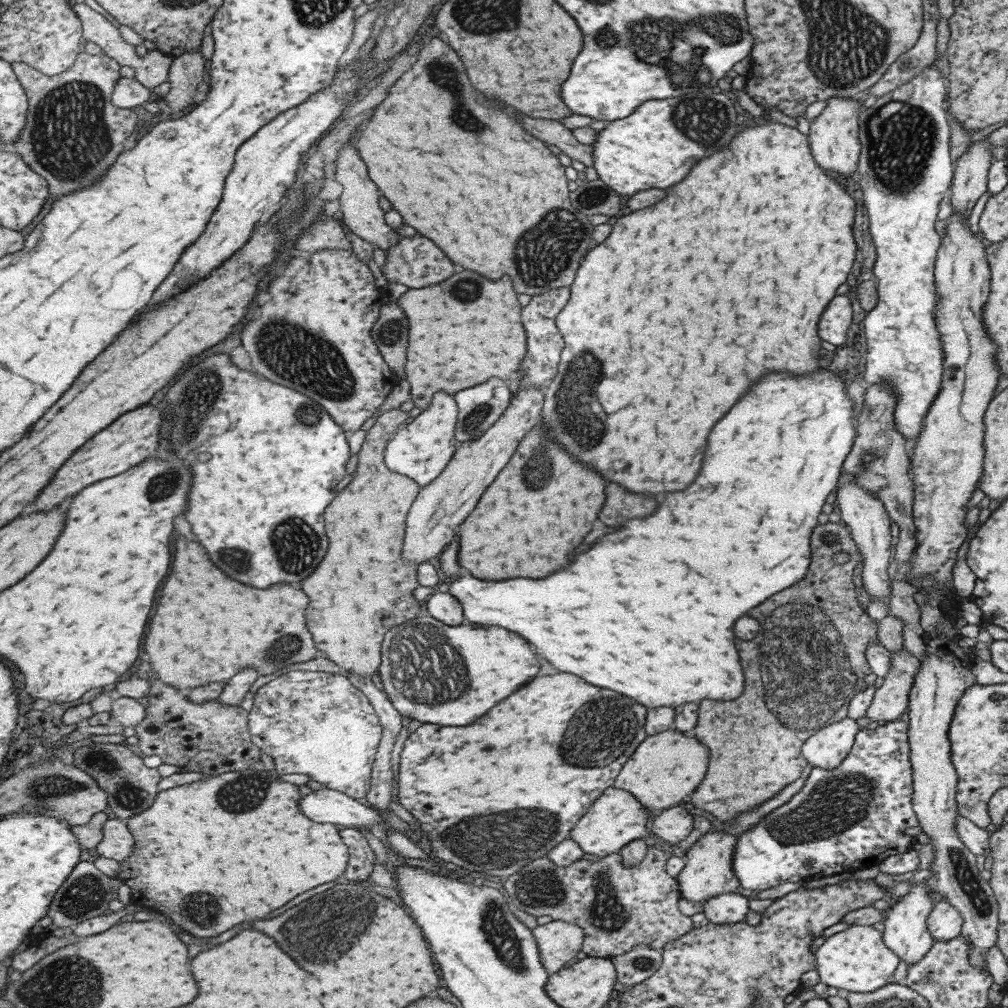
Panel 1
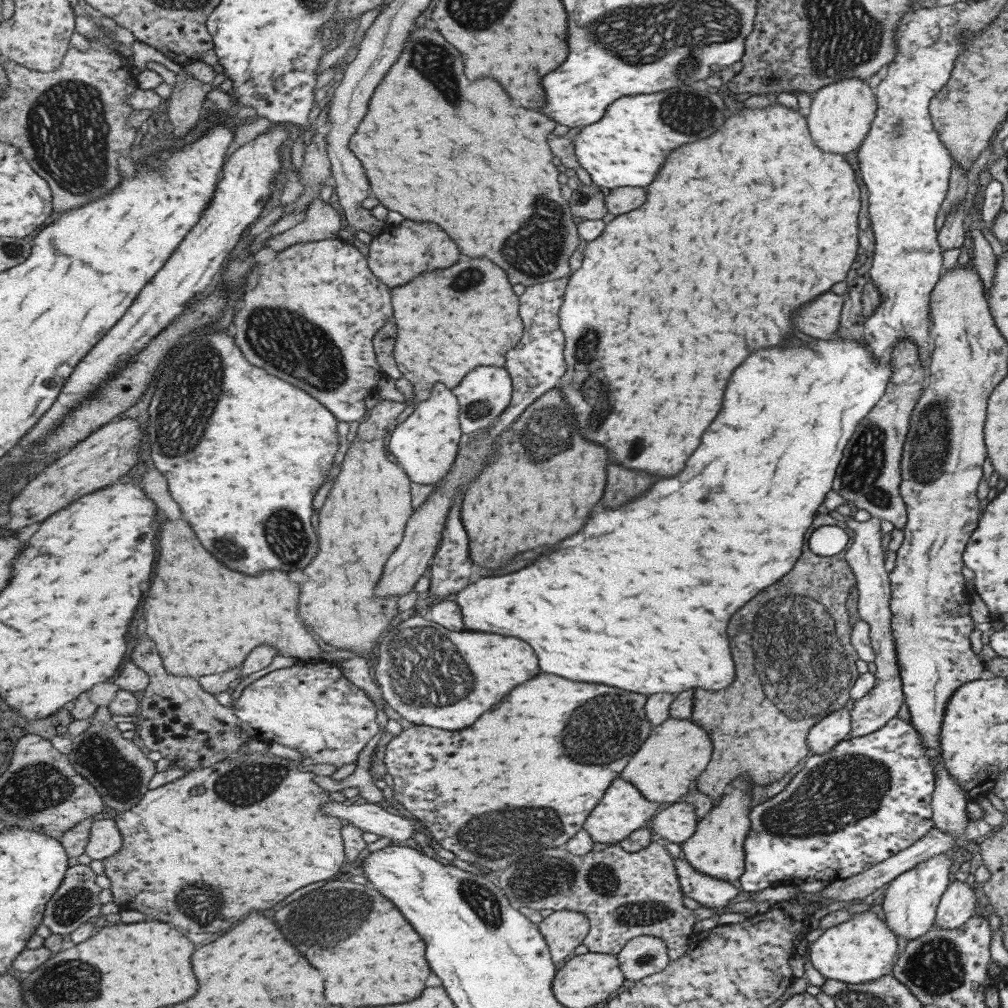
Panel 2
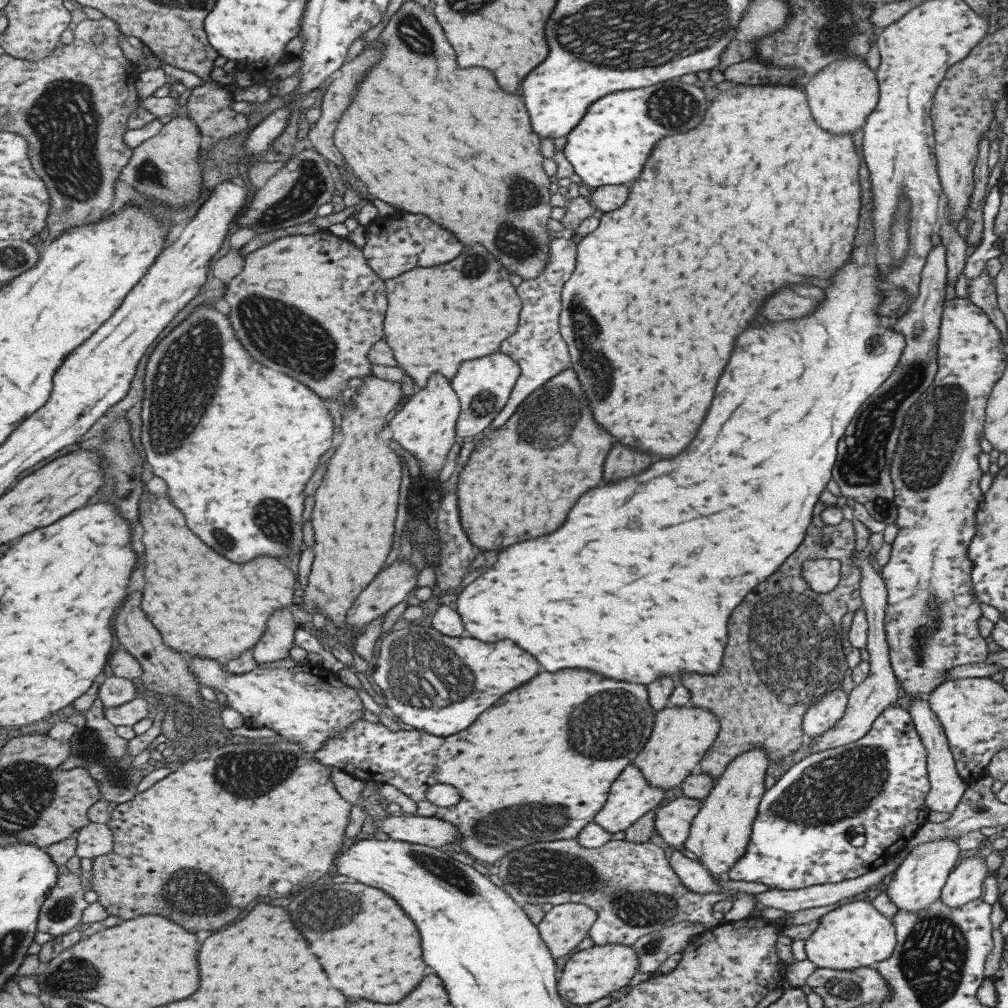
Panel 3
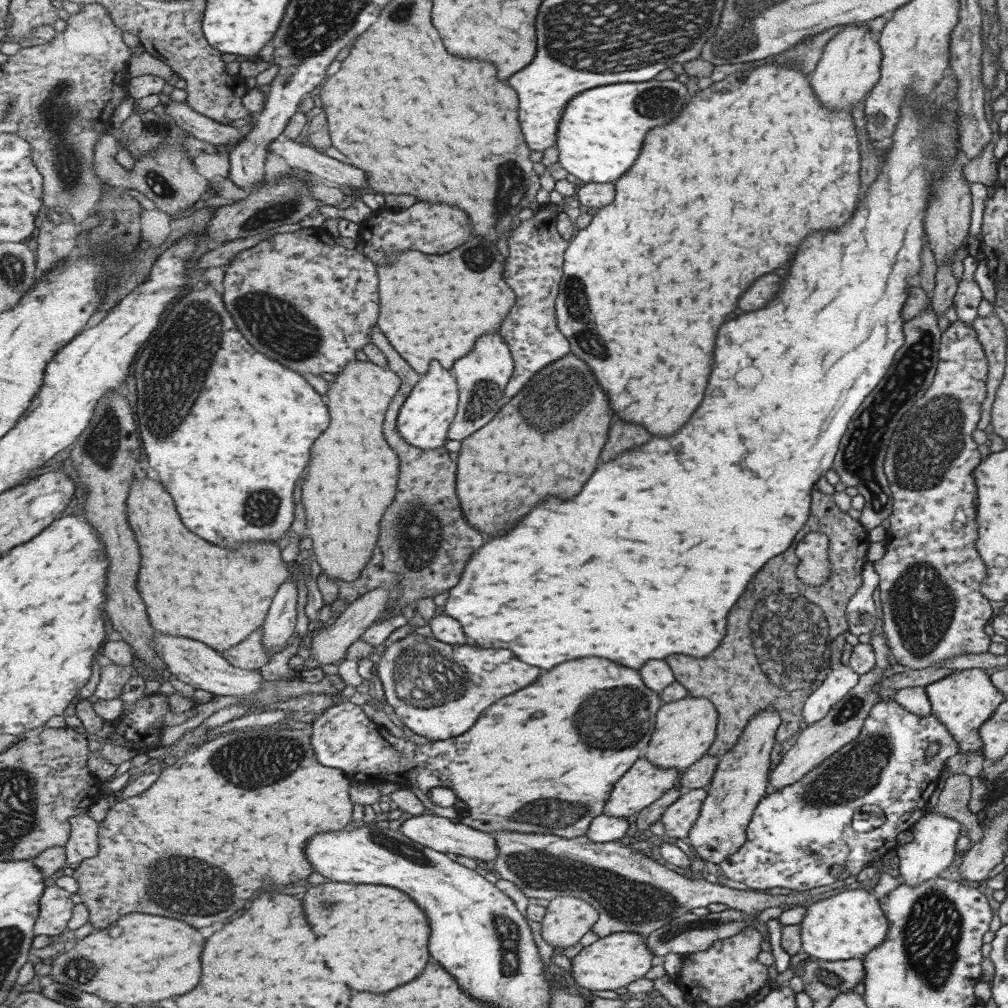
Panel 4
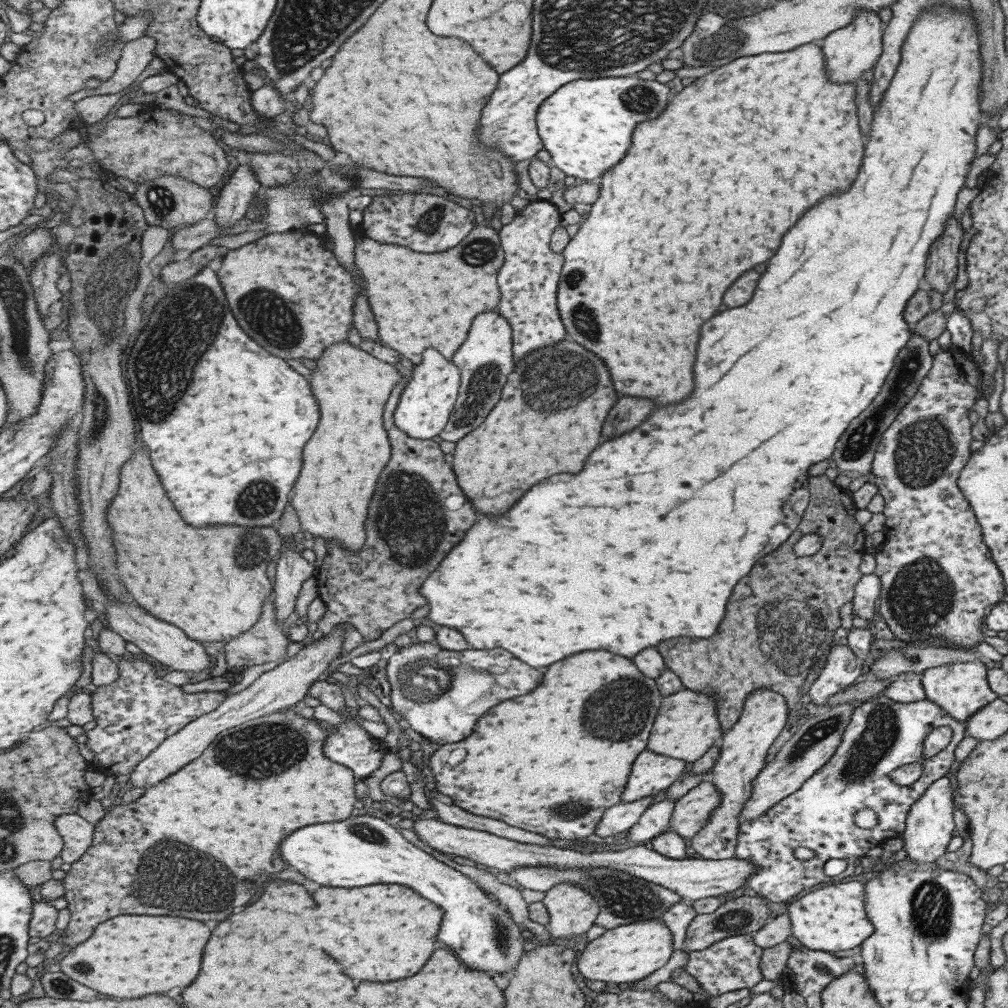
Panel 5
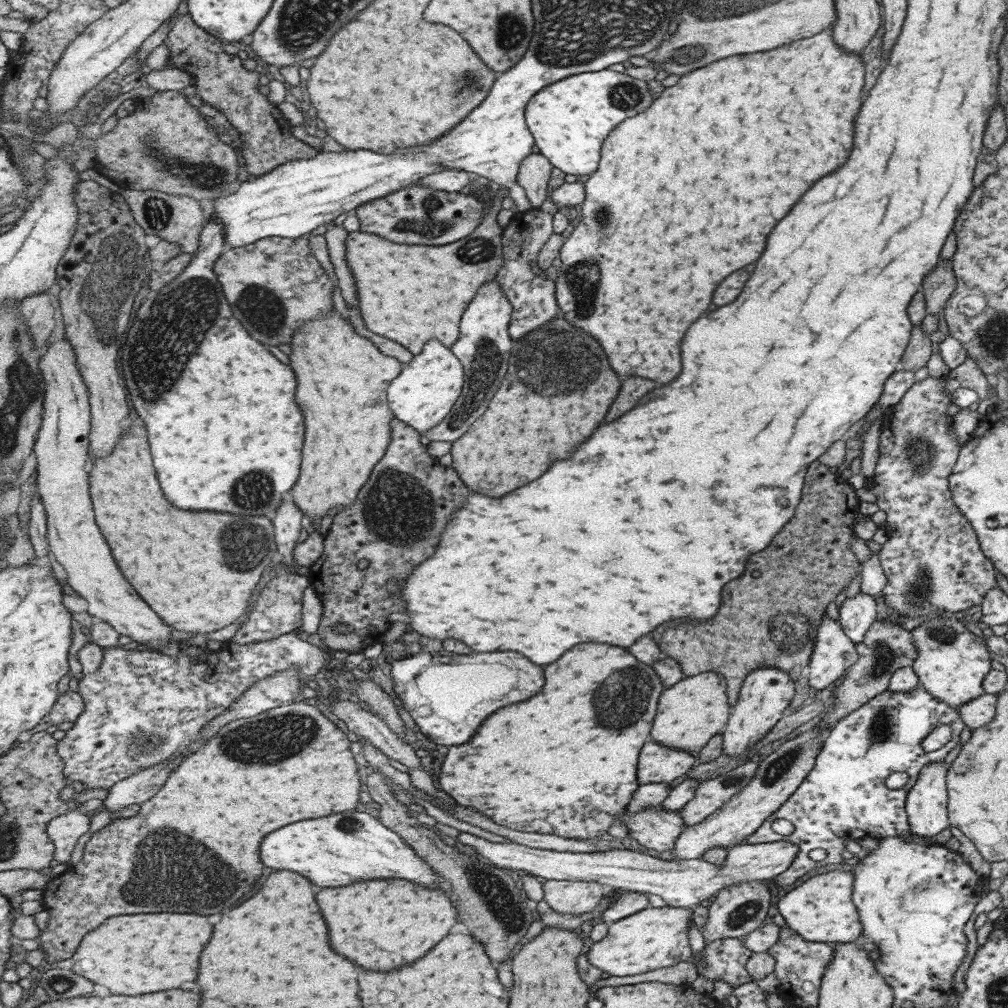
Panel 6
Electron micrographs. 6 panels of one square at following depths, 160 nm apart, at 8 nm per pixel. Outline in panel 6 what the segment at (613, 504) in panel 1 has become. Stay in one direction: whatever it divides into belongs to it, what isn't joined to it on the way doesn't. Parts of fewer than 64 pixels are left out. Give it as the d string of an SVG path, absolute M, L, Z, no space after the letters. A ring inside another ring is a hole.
M625 378L621 382L621 390L617 394L617 398L613 400L613 404L609 406L609 412L605 416L605 422L611 422L615 418L619 418L623 412L627 412L629 408L633 408L641 396L645 396L649 390L655 388L655 382L649 382L645 378Z

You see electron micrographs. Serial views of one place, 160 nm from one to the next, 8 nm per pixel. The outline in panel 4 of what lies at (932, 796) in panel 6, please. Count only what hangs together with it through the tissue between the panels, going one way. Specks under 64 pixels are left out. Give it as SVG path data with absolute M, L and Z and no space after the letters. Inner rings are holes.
M924 810L919 820L912 824L910 843L900 845L896 848L896 857L898 862L897 877L901 883L914 887L919 883L932 880L933 877L951 873L953 867L953 856L956 853L954 849L955 841L961 832L962 825L951 818L945 818L938 812Z

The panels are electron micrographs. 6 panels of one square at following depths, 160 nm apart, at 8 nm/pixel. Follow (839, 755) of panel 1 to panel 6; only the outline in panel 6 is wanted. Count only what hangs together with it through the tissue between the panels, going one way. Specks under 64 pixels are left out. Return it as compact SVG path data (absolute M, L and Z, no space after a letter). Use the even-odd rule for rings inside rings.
M823 615L817 625L813 650L806 664L807 668L809 668L809 672L807 672L808 685L815 690L821 690L825 686L833 684L835 680L845 676L845 672L849 670L849 666L857 660L857 657L858 654L854 644L845 636L838 620L833 620L827 615Z

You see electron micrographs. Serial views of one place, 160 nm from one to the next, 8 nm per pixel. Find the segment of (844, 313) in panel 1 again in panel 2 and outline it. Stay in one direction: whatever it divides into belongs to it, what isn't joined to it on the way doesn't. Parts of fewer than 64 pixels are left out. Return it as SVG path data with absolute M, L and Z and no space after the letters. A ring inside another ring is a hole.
M833 292L821 294L813 302L807 302L793 314L793 326L813 338L827 340L831 334L838 332L839 310L841 310L841 298Z

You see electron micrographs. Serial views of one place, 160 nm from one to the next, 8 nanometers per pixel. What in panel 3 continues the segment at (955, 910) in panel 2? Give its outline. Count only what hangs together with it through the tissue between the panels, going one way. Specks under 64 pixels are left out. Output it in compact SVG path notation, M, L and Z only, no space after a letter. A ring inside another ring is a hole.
M972 856L962 859L948 874L940 890L940 899L955 908L982 896L981 884L988 876L984 858Z

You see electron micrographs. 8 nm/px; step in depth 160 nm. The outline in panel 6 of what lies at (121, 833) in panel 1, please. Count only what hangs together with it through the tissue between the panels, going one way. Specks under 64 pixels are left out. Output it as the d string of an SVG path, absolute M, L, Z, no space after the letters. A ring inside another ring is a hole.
M76 810L53 818L48 824L47 831L48 836L56 843L56 862L68 865L79 838L90 832L91 828L92 818Z

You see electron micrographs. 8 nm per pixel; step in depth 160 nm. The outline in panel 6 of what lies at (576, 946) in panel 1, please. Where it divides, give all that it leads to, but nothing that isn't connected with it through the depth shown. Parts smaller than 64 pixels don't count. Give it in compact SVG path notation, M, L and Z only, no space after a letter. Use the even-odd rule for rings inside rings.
M546 880L542 891L550 909L572 915L593 912L606 895L604 887L596 882L569 880Z

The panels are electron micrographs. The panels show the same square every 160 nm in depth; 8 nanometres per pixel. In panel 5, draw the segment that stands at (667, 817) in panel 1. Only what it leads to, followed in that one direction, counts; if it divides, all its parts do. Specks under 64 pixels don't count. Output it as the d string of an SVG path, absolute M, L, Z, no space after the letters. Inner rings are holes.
M709 779L700 782L675 801L668 828L688 841L705 826L719 803L715 785Z

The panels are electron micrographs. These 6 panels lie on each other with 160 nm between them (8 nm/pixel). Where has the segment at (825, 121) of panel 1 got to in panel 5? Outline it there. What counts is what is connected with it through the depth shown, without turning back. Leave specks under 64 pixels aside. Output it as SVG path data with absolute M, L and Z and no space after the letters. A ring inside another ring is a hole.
M859 9L849 24L822 38L820 47L824 56L825 76L832 83L853 83L863 72L873 68L877 57L881 54L882 29L883 23L877 13Z

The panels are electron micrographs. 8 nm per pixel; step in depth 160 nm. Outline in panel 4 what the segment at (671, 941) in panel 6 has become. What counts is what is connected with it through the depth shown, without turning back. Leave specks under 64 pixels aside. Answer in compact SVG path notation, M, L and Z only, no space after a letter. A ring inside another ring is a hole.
M613 933L598 938L592 944L582 947L571 959L573 982L587 990L615 990L630 982L643 978L654 964L652 952L645 944L645 937L639 933Z

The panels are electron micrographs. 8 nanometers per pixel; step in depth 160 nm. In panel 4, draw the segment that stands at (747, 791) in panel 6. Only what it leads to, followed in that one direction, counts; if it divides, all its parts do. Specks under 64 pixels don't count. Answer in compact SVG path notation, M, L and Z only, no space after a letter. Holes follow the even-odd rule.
M871 633L868 643L872 646L874 652L874 667L869 670L869 673L859 675L857 685L853 686L840 701L837 701L823 718L801 727L797 735L786 746L779 763L768 772L767 792L779 790L801 780L809 771L821 764L823 759L829 758L836 750L839 750L849 741L853 741L858 735L863 719L867 716L869 709L876 703L877 695L879 696L879 692L876 690L876 685L881 682L879 677L886 668L889 670L886 639L882 639L881 635Z

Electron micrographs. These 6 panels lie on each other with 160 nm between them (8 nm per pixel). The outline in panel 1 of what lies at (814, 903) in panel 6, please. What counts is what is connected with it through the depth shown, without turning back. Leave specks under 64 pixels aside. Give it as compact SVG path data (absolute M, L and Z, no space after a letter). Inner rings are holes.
M850 925L825 939L814 953L814 966L820 982L843 992L868 993L887 984L889 976L899 964L898 956L883 942L882 933L875 928Z

